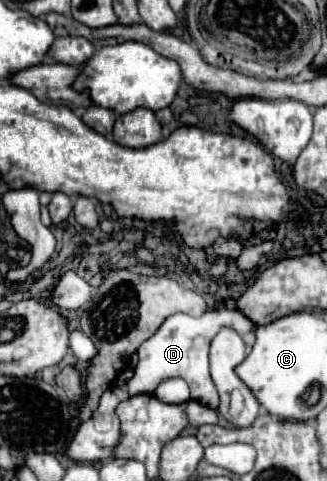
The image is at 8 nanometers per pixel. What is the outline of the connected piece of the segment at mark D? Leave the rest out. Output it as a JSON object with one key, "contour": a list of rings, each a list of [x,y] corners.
{"contour":[[[206,311],[200,317],[192,317],[186,313],[176,313],[170,315],[160,329],[140,345],[138,349],[138,365],[134,369],[132,379],[126,381],[126,389],[130,395],[138,393],[152,393],[158,383],[172,379],[172,377],[182,377],[190,385],[192,399],[200,401],[202,405],[208,407],[218,407],[218,391],[214,387],[214,381],[210,377],[208,369],[208,347],[212,337],[220,331],[220,327],[234,327],[234,329],[244,329],[244,335],[252,331],[252,321],[248,321],[240,311]]]}

